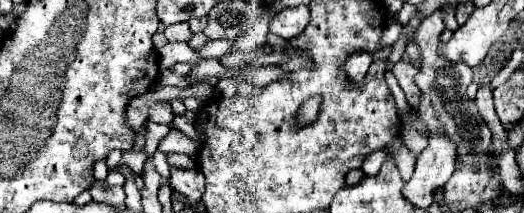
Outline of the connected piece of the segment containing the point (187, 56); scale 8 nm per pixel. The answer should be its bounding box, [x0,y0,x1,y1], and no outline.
[159,43,201,69]

